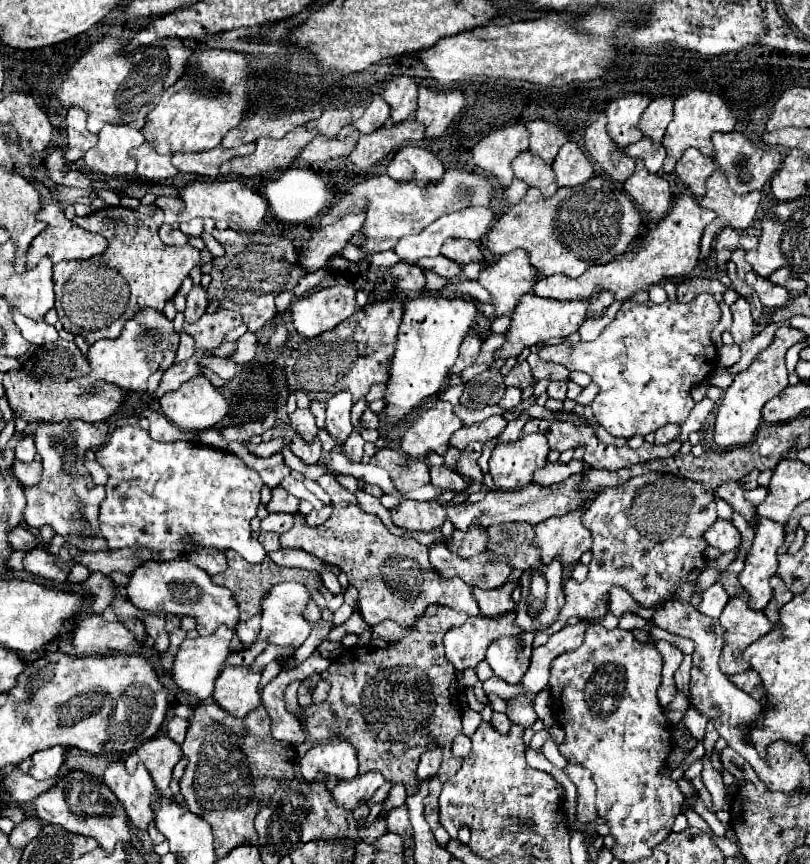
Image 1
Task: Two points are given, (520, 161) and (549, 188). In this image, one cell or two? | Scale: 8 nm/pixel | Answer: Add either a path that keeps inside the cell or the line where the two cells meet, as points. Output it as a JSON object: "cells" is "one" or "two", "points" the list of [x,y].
{"cells":"one","points":[[548,189]]}

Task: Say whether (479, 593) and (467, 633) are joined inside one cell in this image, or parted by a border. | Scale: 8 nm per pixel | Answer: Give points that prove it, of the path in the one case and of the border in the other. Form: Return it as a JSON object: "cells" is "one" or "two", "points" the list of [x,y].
{"cells":"two","points":[[480,613],[484,616],[492,617],[499,616],[500,614],[505,614],[511,611],[515,611]]}

